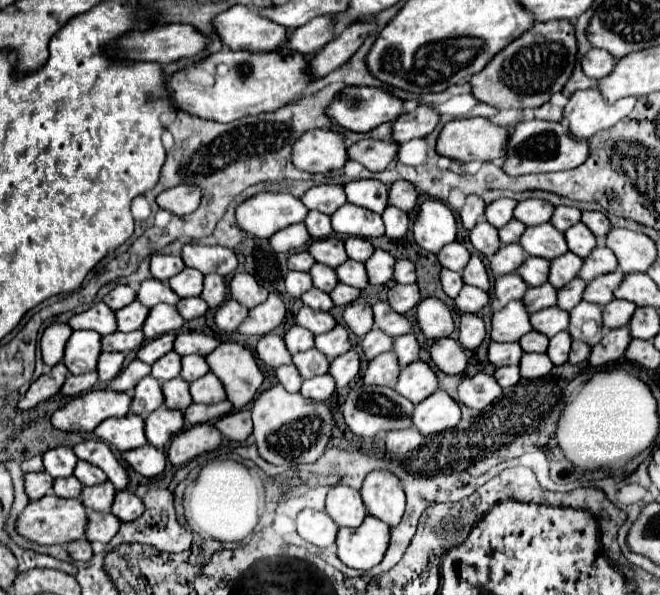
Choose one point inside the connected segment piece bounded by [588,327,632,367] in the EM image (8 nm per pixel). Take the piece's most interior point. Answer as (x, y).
(614, 343)

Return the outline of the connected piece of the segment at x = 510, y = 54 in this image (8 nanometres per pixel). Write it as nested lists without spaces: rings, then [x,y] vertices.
[[[568,21],[534,23],[526,33],[506,45],[492,61],[476,75],[472,75],[472,95],[496,109],[536,109],[550,101],[552,93],[558,93],[576,63],[576,37],[574,27]]]

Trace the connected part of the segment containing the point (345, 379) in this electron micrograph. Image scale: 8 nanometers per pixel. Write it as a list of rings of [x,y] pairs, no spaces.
[[[350,349],[348,353],[336,357],[332,363],[330,363],[330,375],[334,377],[336,381],[336,389],[344,389],[360,371],[360,361],[358,361],[358,353],[354,349]]]

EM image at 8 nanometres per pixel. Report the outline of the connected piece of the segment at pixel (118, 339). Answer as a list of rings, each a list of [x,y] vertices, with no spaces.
[[[130,331],[130,333],[112,333],[102,337],[102,351],[120,351],[120,353],[128,353],[132,349],[138,349],[144,343],[144,335],[142,331]]]

